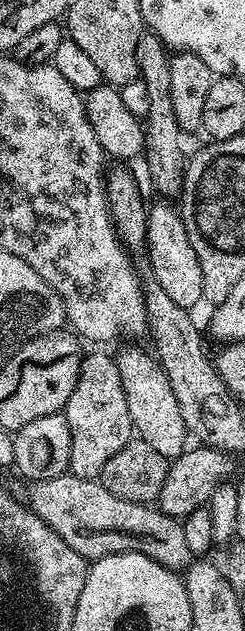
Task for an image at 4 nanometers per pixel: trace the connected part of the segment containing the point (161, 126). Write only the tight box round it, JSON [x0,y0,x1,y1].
[135,29,187,197]

